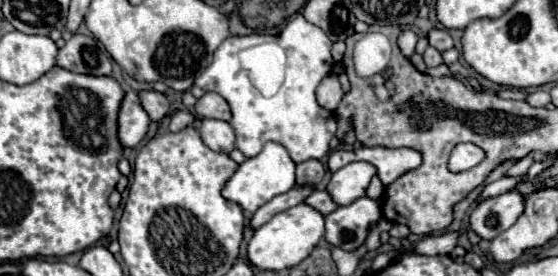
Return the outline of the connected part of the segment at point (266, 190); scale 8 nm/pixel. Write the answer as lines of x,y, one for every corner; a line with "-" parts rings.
267,143
257,157
251,157
239,165
235,175
227,181
223,189
223,197
241,205
245,211
253,213
275,195
289,191
293,185
295,185
295,163
289,157
287,149
279,143

